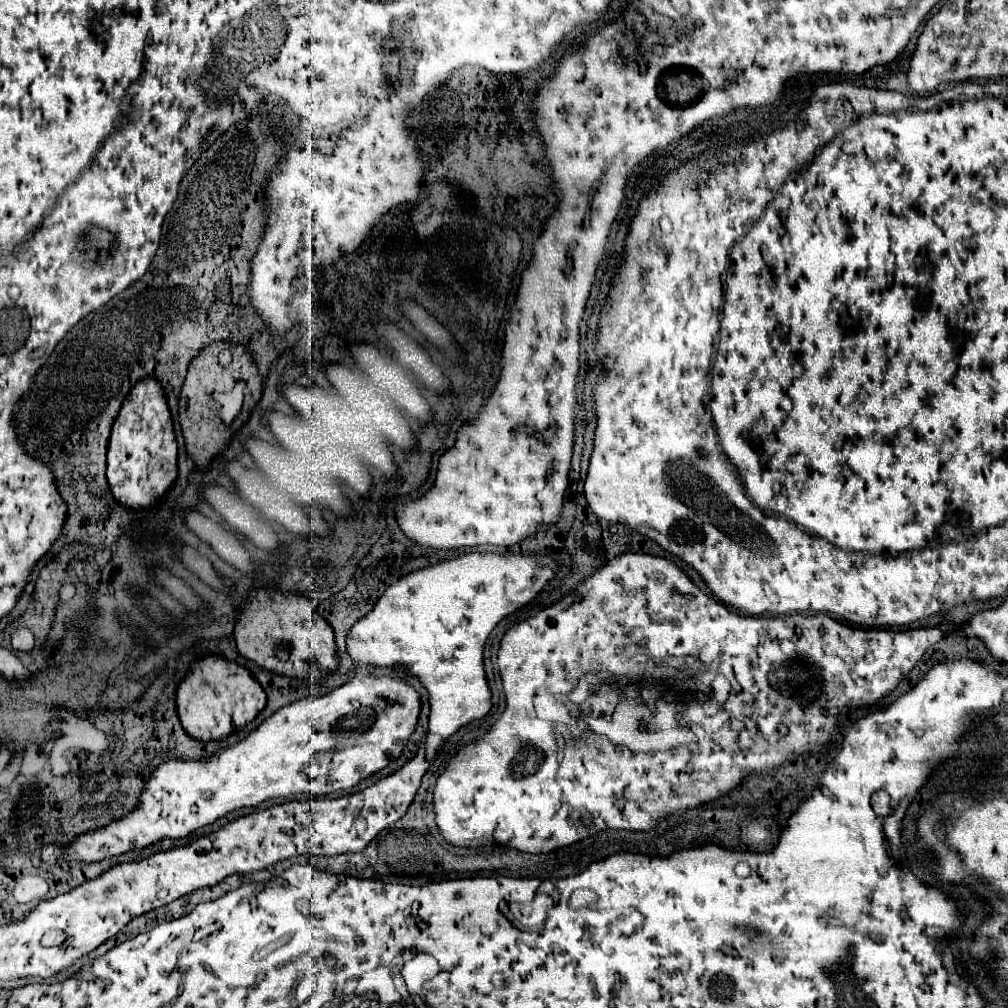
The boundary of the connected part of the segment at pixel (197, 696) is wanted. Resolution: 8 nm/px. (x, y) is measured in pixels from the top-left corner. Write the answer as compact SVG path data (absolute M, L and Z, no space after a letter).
M208 657L196 661L192 671L176 691L176 709L184 731L192 739L202 741L228 739L236 729L242 729L248 723L252 723L264 707L266 693L254 681L250 671L222 657Z

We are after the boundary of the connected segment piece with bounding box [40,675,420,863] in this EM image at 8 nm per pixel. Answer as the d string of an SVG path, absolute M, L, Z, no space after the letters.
M370 675L354 677L324 697L300 699L296 703L290 703L278 709L246 739L216 753L208 761L166 761L152 773L142 793L140 807L134 813L124 815L122 819L114 821L106 829L90 831L76 837L66 851L60 849L58 845L42 847L40 857L46 863L54 863L56 857L66 861L74 859L82 863L102 861L120 853L128 853L132 849L142 849L164 837L174 837L174 839L186 837L192 831L208 823L214 823L218 817L234 809L254 807L266 799L290 797L298 793L312 793L312 797L324 797L336 791L350 790L360 779L366 779L368 775L378 773L390 761L400 757L408 737L416 729L418 713L420 713L420 693L406 681L400 681L394 677L370 677Z

